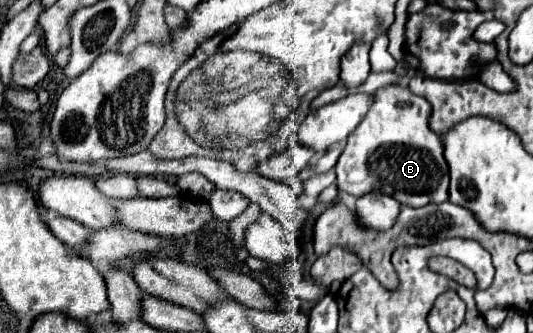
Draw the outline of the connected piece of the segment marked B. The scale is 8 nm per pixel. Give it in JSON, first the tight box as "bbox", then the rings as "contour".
{"bbox":[334,84,448,208],"contour":[[[392,84],[376,90],[368,114],[348,138],[334,166],[338,190],[356,198],[372,192],[386,194],[412,208],[442,204],[448,198],[448,166],[442,156],[440,136],[428,128],[428,114],[428,102],[408,88]]]}

